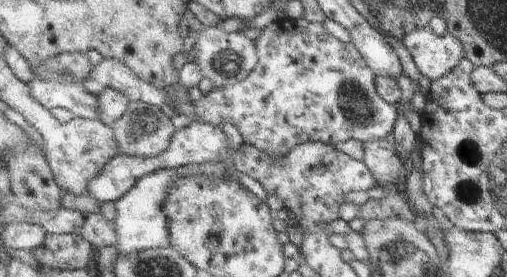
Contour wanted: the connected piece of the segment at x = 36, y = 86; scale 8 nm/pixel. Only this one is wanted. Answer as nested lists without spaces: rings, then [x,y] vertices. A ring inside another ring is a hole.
[[[41,78],[33,79],[28,86],[31,96],[37,98],[49,110],[55,106],[61,106],[77,117],[101,118],[99,96],[91,94],[87,86],[61,84],[61,82],[51,82]]]

